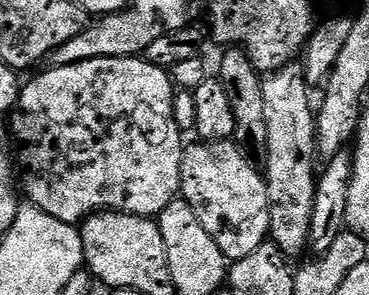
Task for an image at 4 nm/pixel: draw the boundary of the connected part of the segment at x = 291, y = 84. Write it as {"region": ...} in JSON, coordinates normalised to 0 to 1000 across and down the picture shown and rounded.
{"region":[[[791,210],[786,217],[775,217],[762,237],[751,237],[748,244],[732,247],[713,275],[713,329],[718,332],[718,454],[729,468],[729,508],[724,512],[724,549],[718,566],[710,573],[713,607],[724,614],[724,654],[729,658],[729,780],[734,783],[734,797],[729,803],[732,824],[740,824],[756,837],[767,851],[767,864],[780,875],[797,875],[797,868],[810,868],[824,851],[827,858],[835,851],[840,820],[843,820],[843,742],[848,739],[848,671],[854,668],[854,617],[859,607],[859,519],[854,512],[854,386],[856,369],[848,363],[848,339],[843,353],[843,312],[846,302],[837,295],[832,281],[832,247],[827,241],[824,220],[810,210]]]}

